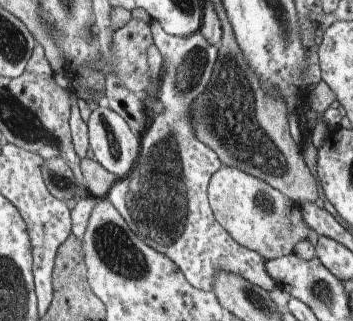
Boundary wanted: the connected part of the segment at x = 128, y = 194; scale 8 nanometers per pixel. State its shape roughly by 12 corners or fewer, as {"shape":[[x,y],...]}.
{"shape":[[149,25],[164,112],[105,198],[197,289],[217,273],[270,292],[207,197],[223,164],[189,106],[219,47]]}

